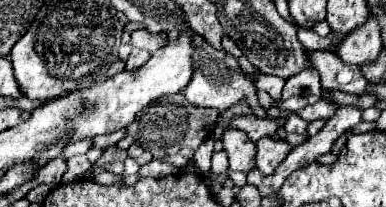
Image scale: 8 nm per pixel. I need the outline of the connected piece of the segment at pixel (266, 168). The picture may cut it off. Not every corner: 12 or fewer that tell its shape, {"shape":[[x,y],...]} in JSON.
{"shape":[[279,137],[257,143],[257,169],[271,175],[293,149]]}

